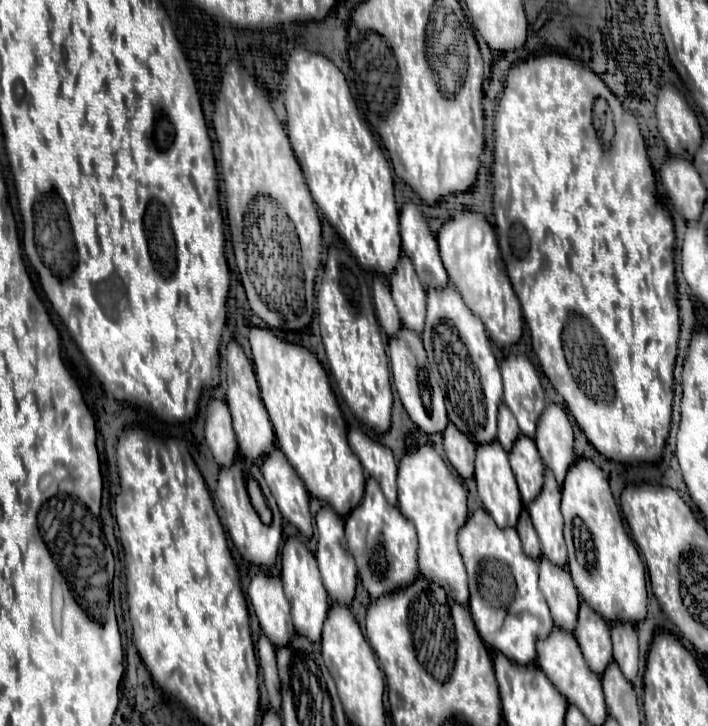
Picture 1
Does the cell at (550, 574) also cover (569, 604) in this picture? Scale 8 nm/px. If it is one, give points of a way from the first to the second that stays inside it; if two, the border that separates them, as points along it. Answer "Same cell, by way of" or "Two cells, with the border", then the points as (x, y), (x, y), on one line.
Same cell, by way of (561, 585)

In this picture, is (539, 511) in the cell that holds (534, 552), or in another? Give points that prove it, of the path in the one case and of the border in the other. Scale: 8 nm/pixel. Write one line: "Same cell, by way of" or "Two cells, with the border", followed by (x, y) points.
Two cells, with the border (526, 508), (528, 515), (531, 517), (531, 522), (535, 527), (536, 535), (539, 537), (540, 540), (541, 558)

